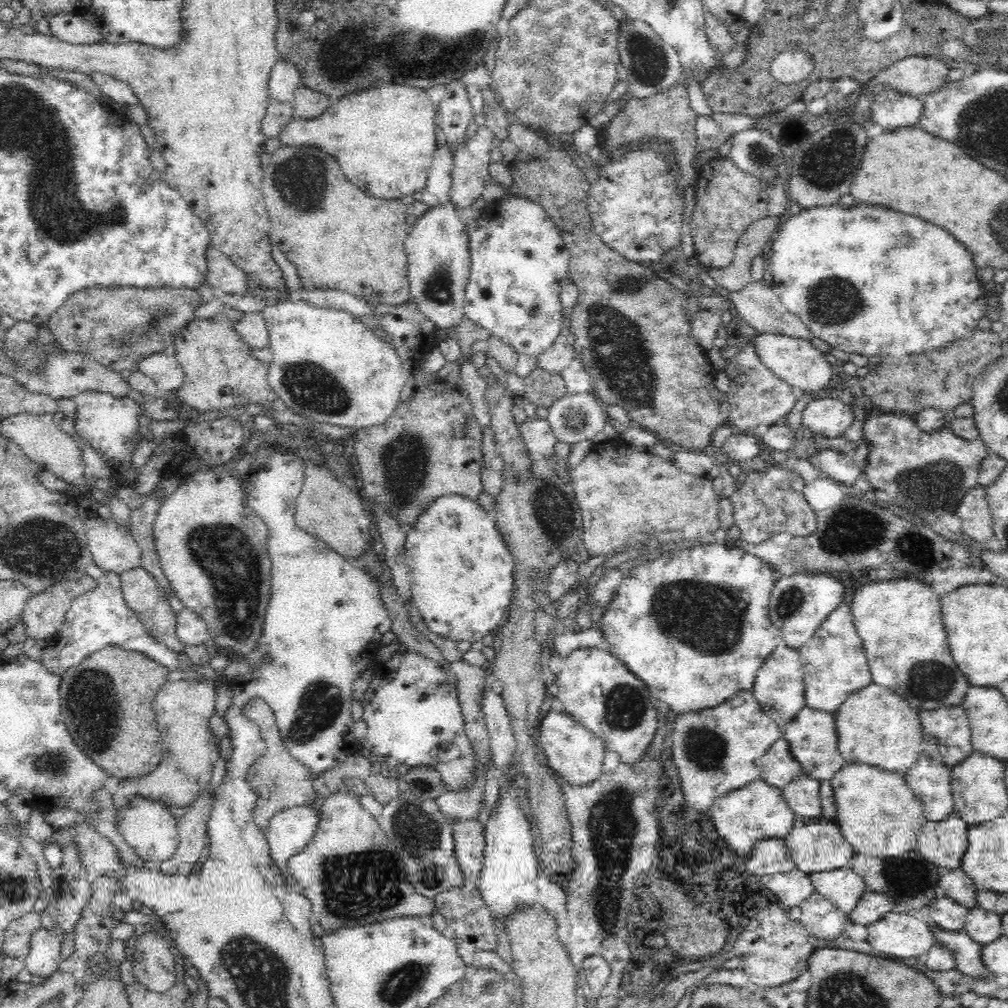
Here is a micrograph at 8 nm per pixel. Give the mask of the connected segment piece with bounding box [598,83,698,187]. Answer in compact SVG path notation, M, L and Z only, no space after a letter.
M683 84L666 88L662 92L646 98L632 98L624 104L624 110L614 116L614 120L598 132L598 140L604 156L620 153L628 144L642 142L649 138L664 139L673 152L677 167L680 168L681 182L684 187L695 184L698 177L693 166L696 154L697 136L695 122L697 114L691 109L687 87Z

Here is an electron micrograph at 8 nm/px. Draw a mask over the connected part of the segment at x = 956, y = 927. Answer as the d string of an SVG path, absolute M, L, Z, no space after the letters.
M941 894L938 898L932 901L932 906L930 906L929 911L932 917L932 922L942 930L959 932L964 929L969 908L964 908L953 898Z

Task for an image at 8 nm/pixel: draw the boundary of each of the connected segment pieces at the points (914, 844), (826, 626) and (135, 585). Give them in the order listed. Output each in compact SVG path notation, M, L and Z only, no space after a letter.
M850 764L837 772L831 778L831 783L837 809L834 819L852 852L870 857L897 857L918 849L918 835L926 817L920 800L912 794L913 790L906 786L902 776L895 772L884 772L868 764Z
M839 604L832 616L828 616L810 640L799 648L804 666L805 707L834 714L852 692L873 684L863 642L854 630L855 624L850 614L846 604Z
M141 566L138 568L122 571L119 573L119 579L121 580L121 589L123 597L127 602L128 608L135 612L135 615L139 617L140 622L144 625L144 628L148 631L148 634L152 638L170 650L176 651L184 650L185 644L180 642L180 639L176 634L177 614L174 612L168 598L157 587L153 578L144 570Z

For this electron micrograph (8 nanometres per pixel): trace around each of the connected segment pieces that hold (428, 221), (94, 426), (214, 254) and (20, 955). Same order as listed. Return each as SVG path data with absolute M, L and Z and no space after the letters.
M450 200L432 207L410 228L405 241L408 258L408 282L412 300L419 311L444 331L456 328L465 317L465 288L468 284L471 261L468 233L464 218L456 212Z
M86 391L73 397L76 401L74 416L75 431L80 438L86 440L96 450L111 470L110 481L116 485L130 485L138 478L138 469L132 469L131 461L138 446L139 403L126 396L116 398L107 392Z
M210 245L208 248L207 282L217 293L238 294L246 296L248 294L247 275L216 247Z
M35 911L11 922L3 938L1 954L4 957L25 961L25 957L29 954L31 947L32 933L40 927L42 927L41 913Z

